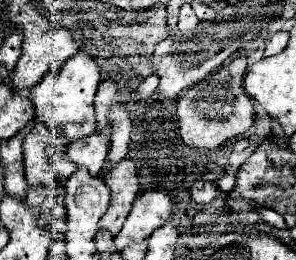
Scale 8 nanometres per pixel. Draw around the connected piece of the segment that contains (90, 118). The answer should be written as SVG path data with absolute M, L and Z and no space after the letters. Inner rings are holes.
M80 50L76 56L68 58L60 72L44 78L40 86L30 90L30 98L36 108L36 118L46 122L50 128L60 128L66 142L80 140L96 130L96 108L94 98L100 86L100 66L86 50Z

